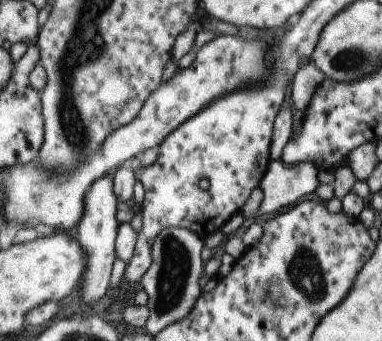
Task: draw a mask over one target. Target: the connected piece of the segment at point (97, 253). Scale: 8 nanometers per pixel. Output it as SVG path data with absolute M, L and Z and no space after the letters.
M114 173L108 177L102 177L98 180L86 199L86 213L84 221L80 221L80 227L77 229L76 238L78 239L84 253L87 257L87 269L84 271L82 287L80 287L80 299L94 303L102 299L110 288L110 279L112 279L112 267L116 261L116 233L120 227L120 221L117 217L118 202L114 189Z

